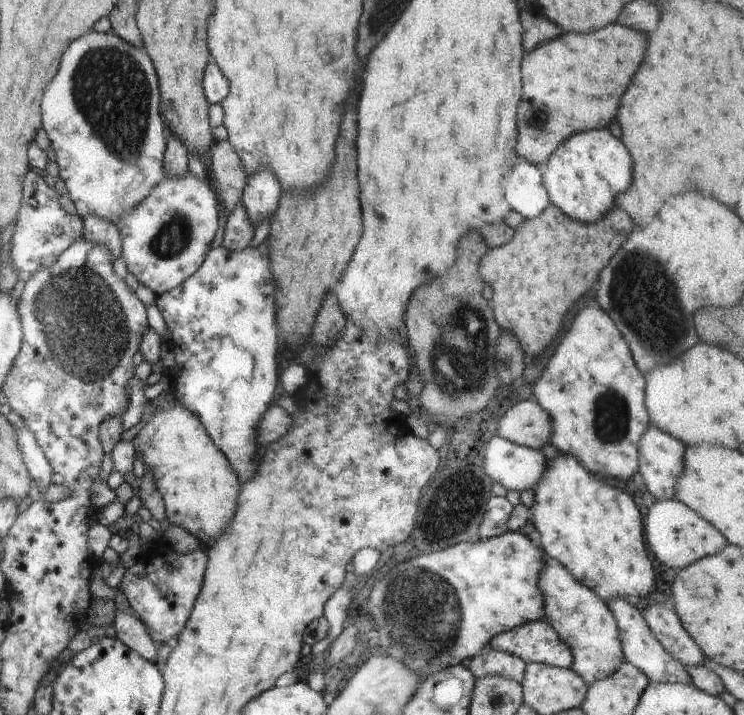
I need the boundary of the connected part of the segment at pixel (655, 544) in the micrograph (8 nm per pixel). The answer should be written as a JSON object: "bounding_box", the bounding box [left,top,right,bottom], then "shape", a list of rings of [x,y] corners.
{"bounding_box":[643,500,728,570],"shape":[[[656,500],[649,506],[645,518],[643,526],[648,550],[652,551],[653,556],[656,556],[662,564],[672,566],[675,570],[718,554],[728,544],[719,530],[680,500]]]}

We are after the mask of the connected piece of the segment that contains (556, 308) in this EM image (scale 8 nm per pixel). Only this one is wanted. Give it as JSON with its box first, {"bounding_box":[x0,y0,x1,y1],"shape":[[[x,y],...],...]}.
{"bounding_box":[478,203,634,359],"shape":[[[550,203],[538,218],[524,219],[522,226],[514,232],[510,242],[506,242],[504,246],[492,248],[480,260],[478,270],[482,280],[492,288],[490,302],[494,318],[500,328],[510,330],[520,340],[528,359],[542,353],[542,350],[552,342],[554,334],[560,330],[560,322],[566,310],[596,282],[600,268],[618,252],[618,248],[622,246],[622,240],[628,238],[630,230],[634,230],[630,215],[617,206],[598,222],[586,224],[566,216],[562,210]]]}

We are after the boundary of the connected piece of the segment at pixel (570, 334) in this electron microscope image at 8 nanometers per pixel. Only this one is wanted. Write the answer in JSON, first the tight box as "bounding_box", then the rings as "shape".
{"bounding_box":[534,306,651,481],"shape":[[[586,306],[572,318],[540,380],[534,383],[536,403],[550,414],[550,420],[554,422],[550,444],[564,454],[572,454],[590,474],[623,481],[632,480],[639,472],[638,440],[651,425],[645,394],[644,375],[636,368],[626,340],[610,316],[596,306]]]}

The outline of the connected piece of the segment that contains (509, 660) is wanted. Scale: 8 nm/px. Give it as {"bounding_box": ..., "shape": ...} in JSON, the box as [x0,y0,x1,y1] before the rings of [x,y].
{"bounding_box":[468,649,525,684],"shape":[[[490,649],[486,654],[471,658],[468,670],[472,671],[476,679],[486,678],[486,676],[500,676],[500,678],[509,678],[522,684],[525,662],[513,654]]]}

